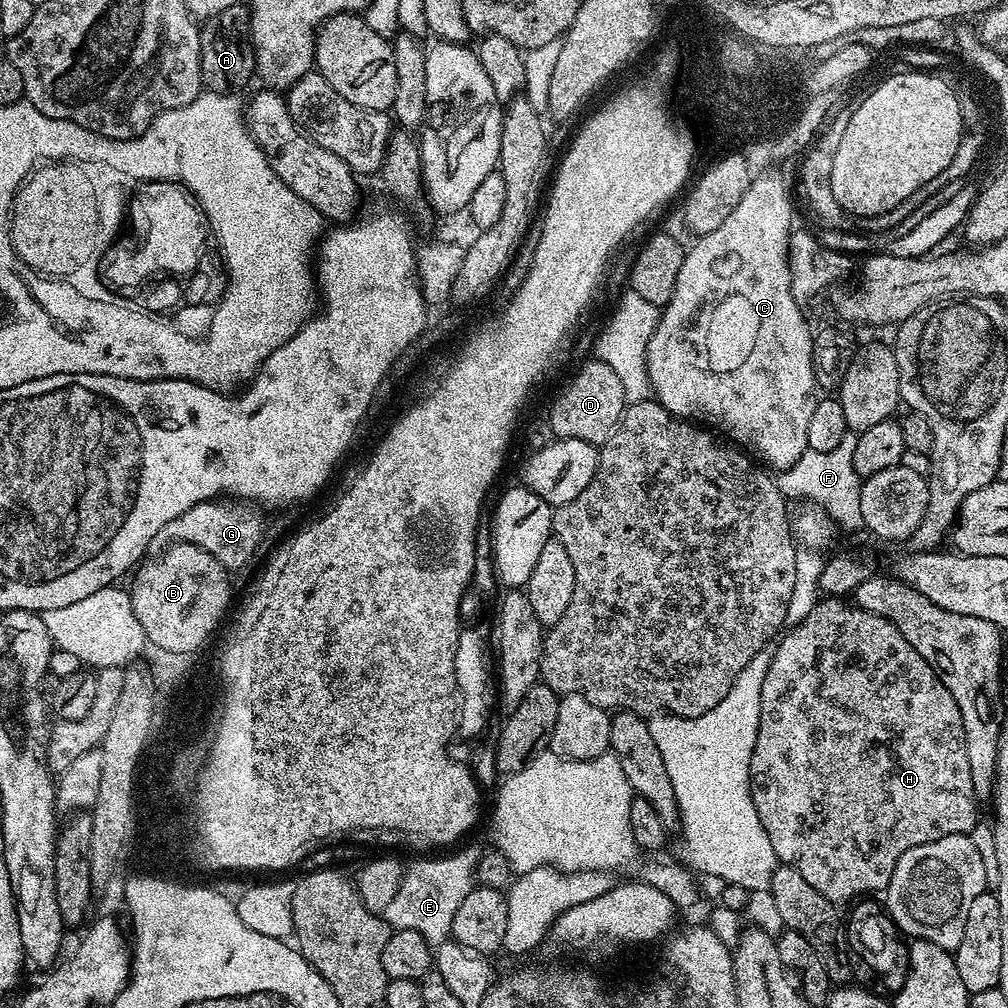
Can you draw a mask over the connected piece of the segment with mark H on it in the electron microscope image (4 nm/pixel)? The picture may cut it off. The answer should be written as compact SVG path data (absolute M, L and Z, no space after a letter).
M821 598L816 601L810 614L802 618L802 622L791 625L779 637L771 653L770 670L766 670L766 678L762 681L758 738L750 758L750 790L762 830L766 830L766 838L770 838L770 846L774 846L774 854L780 864L788 864L798 870L798 874L802 874L802 878L806 878L806 882L810 882L810 886L822 894L822 898L840 906L843 900L852 902L869 894L883 893L894 874L894 866L898 866L898 858L902 858L906 850L938 838L962 836L973 831L971 828L976 824L978 798L974 794L974 778L970 778L966 730L958 702L954 702L954 694L946 690L930 662L926 662L926 658L922 658L922 654L918 654L918 650L914 650L906 638L902 638L902 630L898 630L898 626L878 614L870 614L856 607L847 599Z

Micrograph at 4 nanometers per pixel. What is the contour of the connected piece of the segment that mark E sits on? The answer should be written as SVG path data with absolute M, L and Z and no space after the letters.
M460 852L457 856L440 856L437 860L420 860L417 864L412 865L409 863L400 883L398 894L394 894L390 906L386 906L386 910L382 913L388 922L389 929L414 930L418 934L422 934L422 938L426 938L426 942L433 946L447 942L452 934L454 913L458 911L458 906L462 906L462 898L466 898L466 894L470 894L470 890L474 886L477 859L477 853Z

